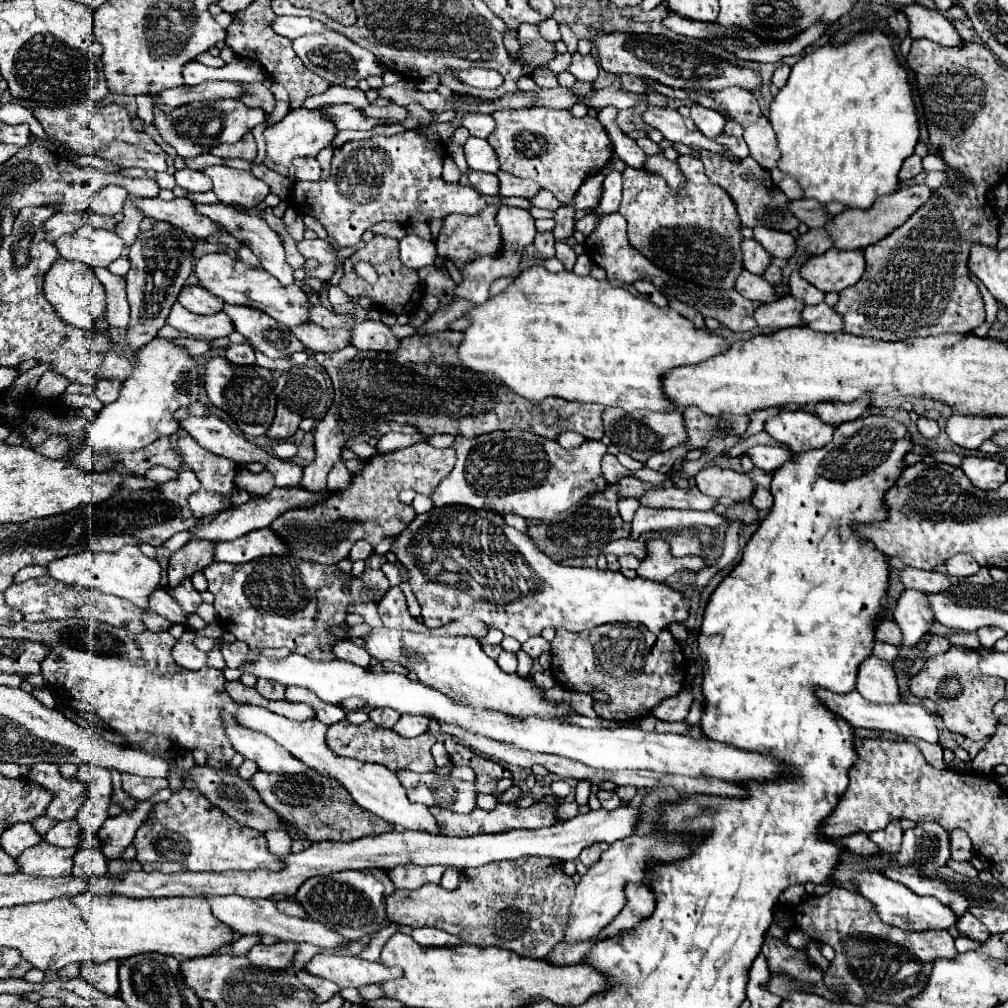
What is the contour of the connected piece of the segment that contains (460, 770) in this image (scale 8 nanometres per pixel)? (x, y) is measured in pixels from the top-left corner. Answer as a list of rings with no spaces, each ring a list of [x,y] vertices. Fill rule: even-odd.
[[[454,765],[450,773],[450,776],[471,783],[475,782],[475,772],[470,767]]]

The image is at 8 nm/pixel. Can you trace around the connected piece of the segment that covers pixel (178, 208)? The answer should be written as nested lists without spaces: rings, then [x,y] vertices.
[[[159,197],[157,199],[139,199],[137,207],[147,217],[151,217],[155,221],[173,223],[175,227],[181,227],[185,233],[189,233],[193,237],[207,239],[209,235],[217,235],[215,223],[211,223],[209,219],[199,215],[189,199],[179,199],[179,197],[175,197],[171,201],[163,201]]]

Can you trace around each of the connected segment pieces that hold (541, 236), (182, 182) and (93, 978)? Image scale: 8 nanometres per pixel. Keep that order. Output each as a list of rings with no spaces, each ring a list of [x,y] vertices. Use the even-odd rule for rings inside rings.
[[[545,231],[545,233],[537,233],[535,235],[535,247],[539,249],[541,257],[553,257],[555,255],[555,239],[553,239],[553,233],[551,231]]]
[[[179,169],[175,173],[175,179],[177,179],[177,185],[187,189],[187,191],[209,191],[211,189],[211,179],[205,177],[203,171],[197,171],[197,169]]]
[[[109,961],[109,963],[83,963],[79,977],[85,979],[91,987],[97,987],[97,991],[105,993],[105,995],[117,995],[119,991],[119,983],[117,983],[117,969],[119,963],[117,961]]]

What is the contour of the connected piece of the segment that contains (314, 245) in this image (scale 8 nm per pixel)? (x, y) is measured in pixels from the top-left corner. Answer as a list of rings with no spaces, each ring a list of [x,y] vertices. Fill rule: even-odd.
[[[303,239],[297,247],[299,247],[299,253],[305,259],[315,259],[319,263],[319,267],[309,271],[307,276],[318,278],[321,281],[325,281],[325,283],[329,283],[331,277],[337,271],[337,265],[339,265],[337,249],[333,245],[329,245],[325,239]]]

